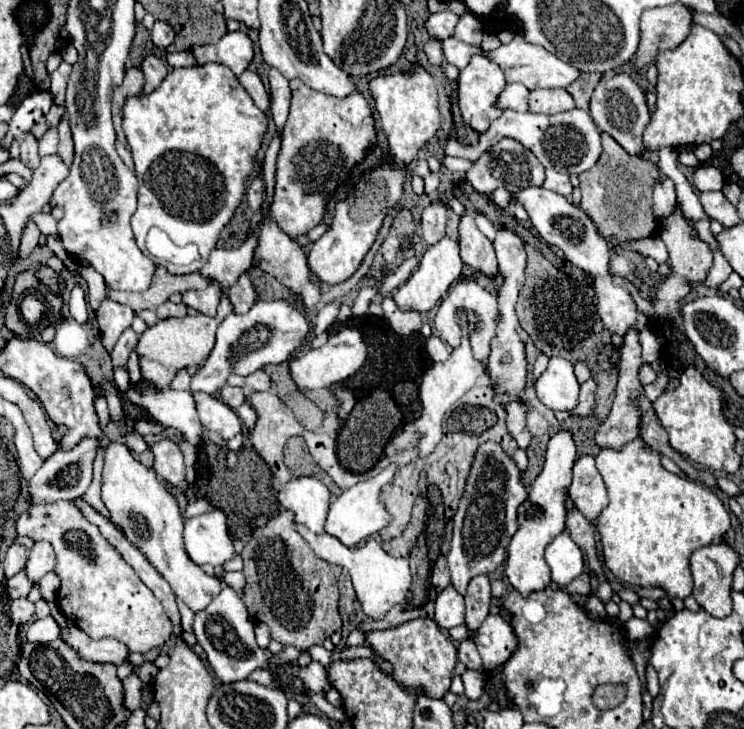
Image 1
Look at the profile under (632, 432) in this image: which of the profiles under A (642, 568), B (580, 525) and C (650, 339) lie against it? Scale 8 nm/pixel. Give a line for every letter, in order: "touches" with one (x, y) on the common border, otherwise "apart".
A: touches (622, 446)
B: apart
C: touches (641, 345)

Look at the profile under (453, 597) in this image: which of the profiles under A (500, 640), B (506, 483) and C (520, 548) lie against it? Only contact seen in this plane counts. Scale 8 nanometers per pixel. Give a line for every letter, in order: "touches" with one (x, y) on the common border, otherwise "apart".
A: apart
B: touches (457, 589)
C: apart

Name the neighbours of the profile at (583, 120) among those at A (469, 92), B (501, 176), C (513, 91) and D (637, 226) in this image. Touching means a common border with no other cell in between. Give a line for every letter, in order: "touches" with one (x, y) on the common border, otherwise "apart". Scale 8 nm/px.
A: touches (491, 123)
B: touches (521, 144)
C: touches (516, 110)
D: touches (597, 159)

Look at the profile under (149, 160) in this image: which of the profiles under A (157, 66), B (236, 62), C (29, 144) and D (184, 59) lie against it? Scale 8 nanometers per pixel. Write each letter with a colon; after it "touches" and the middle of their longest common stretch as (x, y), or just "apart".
A: touches (157, 85)
B: touches (221, 64)
C: apart
D: touches (183, 67)

